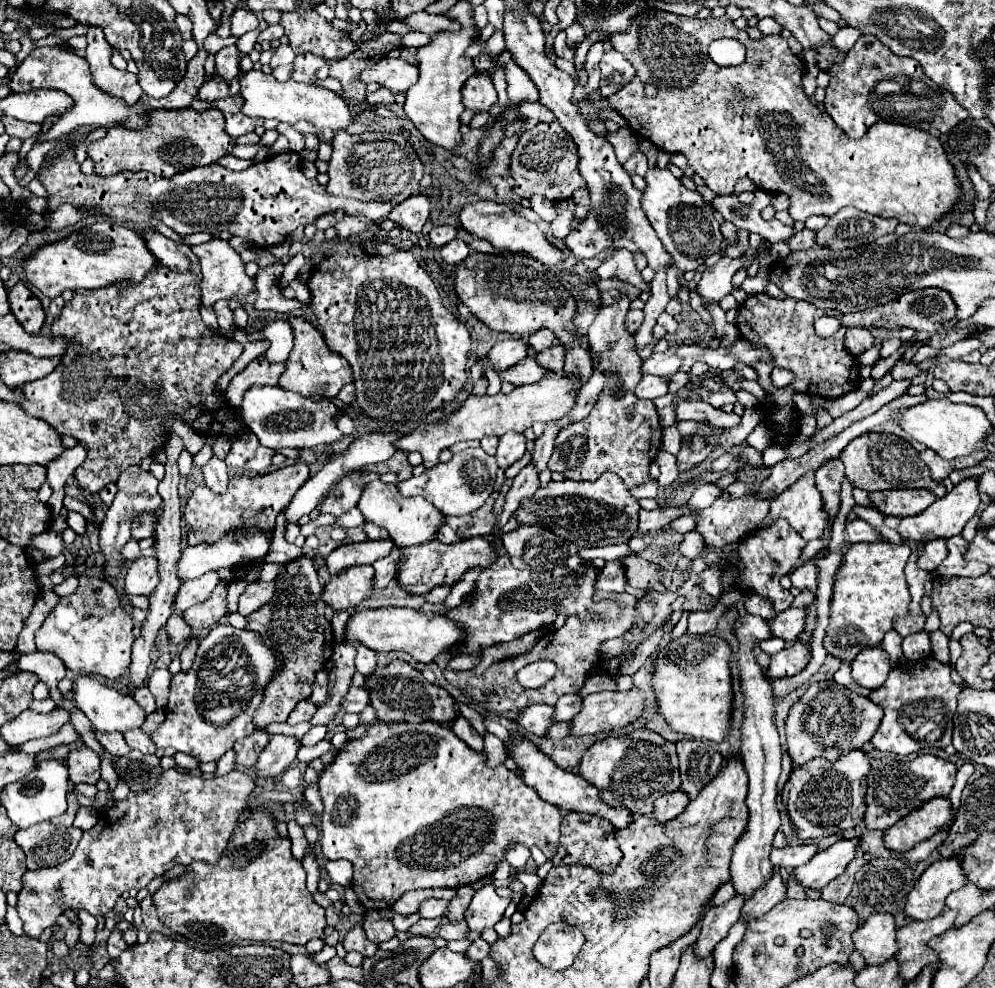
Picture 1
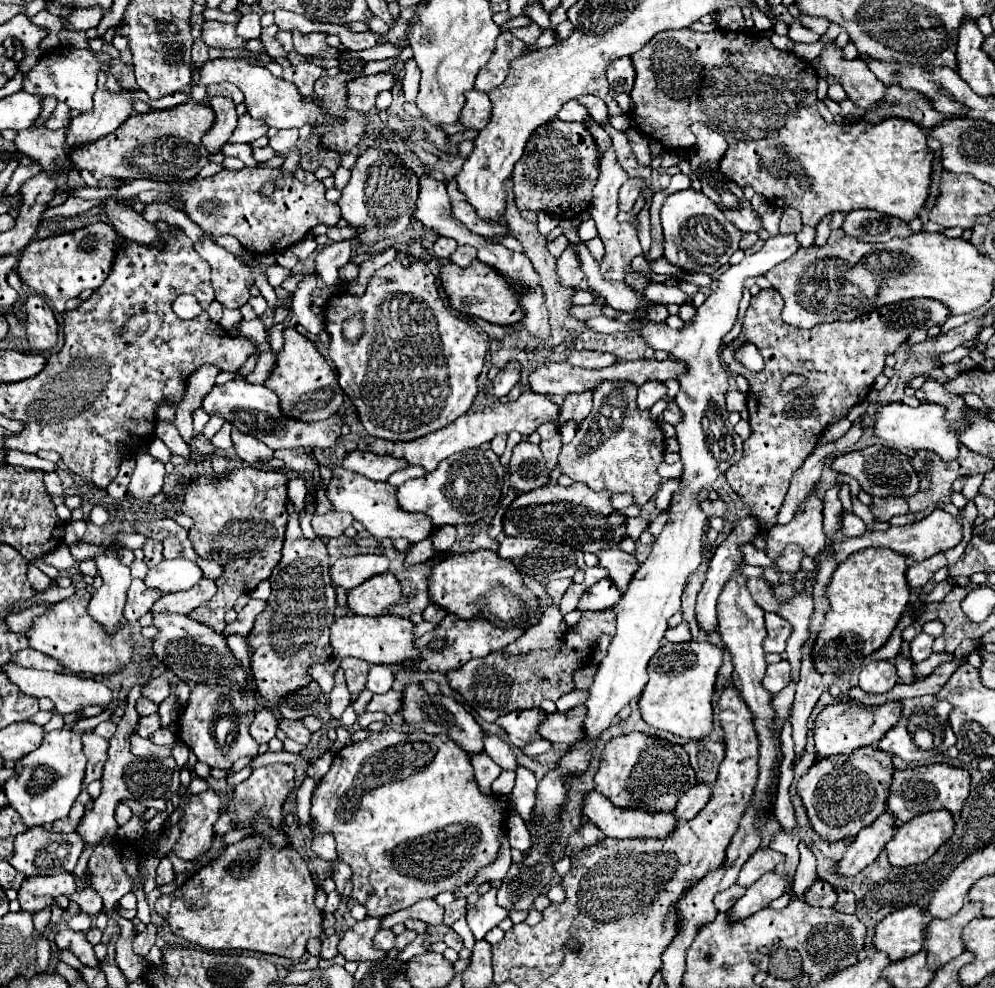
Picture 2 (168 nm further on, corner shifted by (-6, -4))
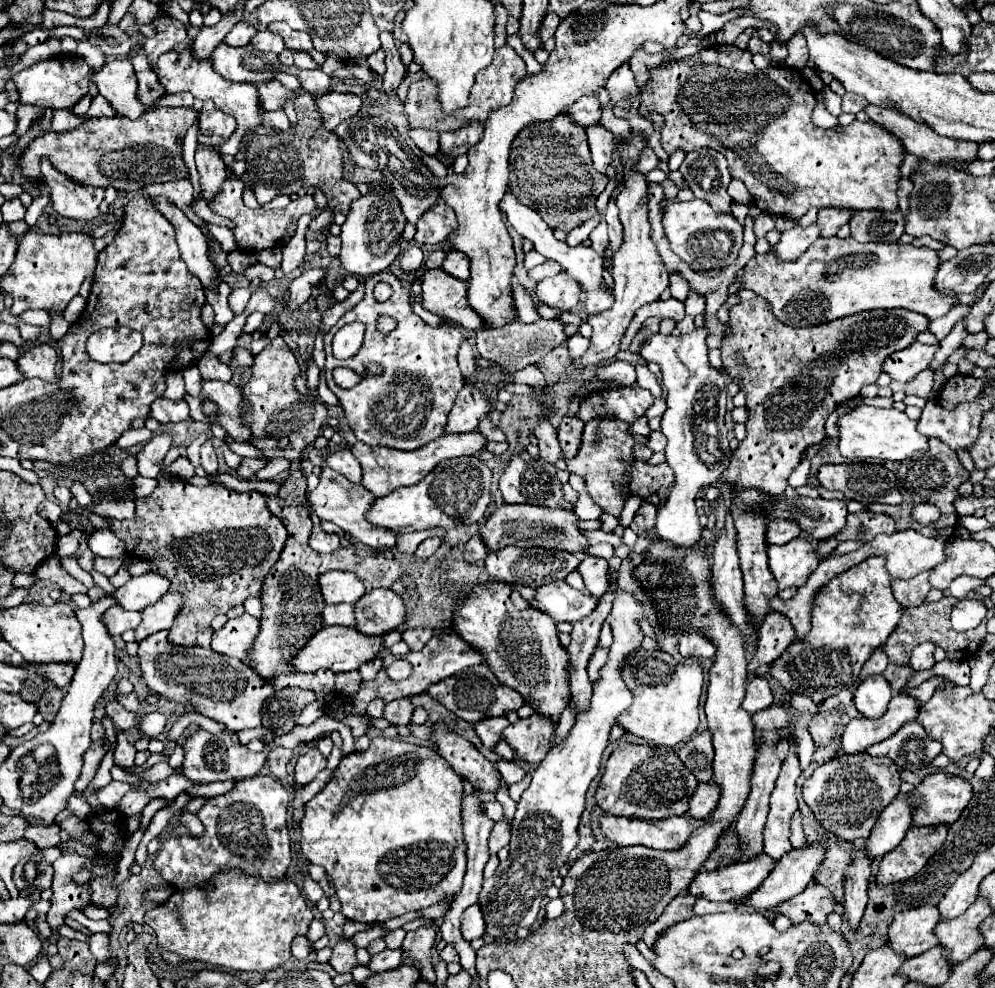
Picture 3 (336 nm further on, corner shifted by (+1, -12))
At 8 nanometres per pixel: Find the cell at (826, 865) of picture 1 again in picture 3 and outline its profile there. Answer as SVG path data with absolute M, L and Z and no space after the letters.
M903 788L899 796L889 804L887 810L881 812L879 820L875 822L863 846L863 850L871 858L881 858L887 852L891 852L903 840L907 828L911 826L911 806L907 802L907 794L909 790Z

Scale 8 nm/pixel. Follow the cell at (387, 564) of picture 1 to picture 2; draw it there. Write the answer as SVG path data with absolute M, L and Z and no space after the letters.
M426 538L422 542L416 542L416 544L412 544L406 550L406 566L416 564L416 562L424 562L424 560L430 560L434 554L436 554L436 550L434 550L430 538Z

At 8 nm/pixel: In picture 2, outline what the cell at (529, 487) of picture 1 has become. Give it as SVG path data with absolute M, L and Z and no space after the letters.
M556 434L556 436L550 438L550 440L542 440L542 442L540 442L540 450L542 450L544 458L546 458L546 468L552 470L552 468L556 466L556 462L558 462L558 454L560 454L560 450L562 450L562 440L560 440L560 436Z

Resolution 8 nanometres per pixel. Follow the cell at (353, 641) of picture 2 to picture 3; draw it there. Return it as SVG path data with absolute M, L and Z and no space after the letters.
M323 626L313 640L295 656L291 662L299 672L317 672L319 668L329 668L333 672L349 672L359 670L361 664L375 660L381 654L383 638L381 636L363 636L357 628L351 626Z

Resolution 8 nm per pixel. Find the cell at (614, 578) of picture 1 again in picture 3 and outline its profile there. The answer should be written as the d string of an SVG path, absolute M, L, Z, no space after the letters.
M551 582L537 588L537 596L531 602L537 610L549 614L555 622L577 622L589 616L597 608L597 598L581 594L567 582Z

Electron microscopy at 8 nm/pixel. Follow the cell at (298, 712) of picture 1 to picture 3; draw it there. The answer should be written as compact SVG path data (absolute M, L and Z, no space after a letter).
M275 746L275 748L269 752L269 758L267 758L271 774L275 774L279 780L285 780L285 778L289 776L287 770L285 770L285 766L287 766L287 762L289 762L291 758L293 758L293 750L283 748L283 746Z

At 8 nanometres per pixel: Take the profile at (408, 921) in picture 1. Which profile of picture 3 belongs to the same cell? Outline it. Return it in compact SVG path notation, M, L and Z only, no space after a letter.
M395 948L395 950L383 950L381 954L373 956L371 962L369 962L369 968L373 972L385 972L385 970L393 970L401 964L401 958L403 958L403 948Z

